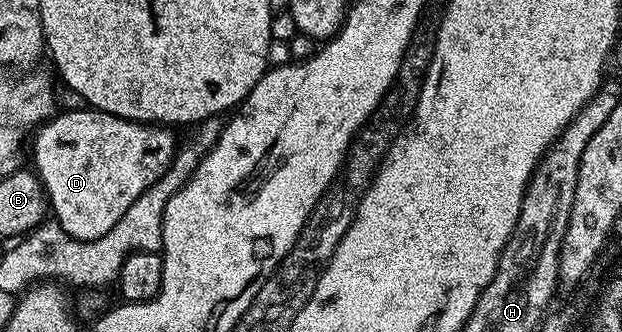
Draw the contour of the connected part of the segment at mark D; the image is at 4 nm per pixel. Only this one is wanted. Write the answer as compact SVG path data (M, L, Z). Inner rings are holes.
M86 108L82 110L66 110L55 113L52 120L47 120L33 131L34 163L32 169L41 180L46 190L46 200L52 211L53 221L62 227L64 232L76 240L91 242L108 232L136 204L136 200L172 164L176 141L175 131L161 124L147 124L124 120L120 116L112 116L103 110Z

